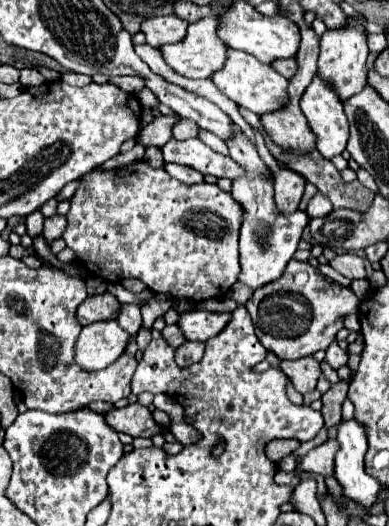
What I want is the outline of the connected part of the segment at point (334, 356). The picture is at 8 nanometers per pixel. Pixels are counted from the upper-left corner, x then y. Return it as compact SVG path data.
M331 342L331 346L327 348L325 362L327 362L333 370L337 370L337 368L341 368L341 366L347 364L347 352L341 350L341 348L337 346L337 342Z

